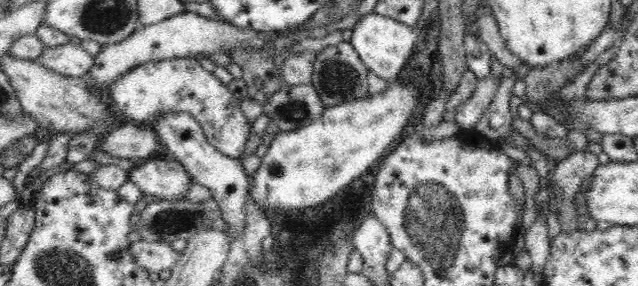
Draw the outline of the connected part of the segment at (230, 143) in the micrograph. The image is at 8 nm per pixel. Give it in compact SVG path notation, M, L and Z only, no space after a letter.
M170 58L162 61L151 61L127 71L125 76L117 79L109 87L111 97L116 102L116 110L139 124L152 124L159 115L188 113L198 121L208 142L218 151L229 157L238 159L244 154L248 138L252 132L252 124L241 110L241 100L237 100L227 86L222 84L213 72L205 70L201 61L192 58Z

